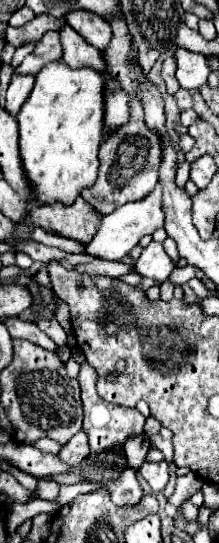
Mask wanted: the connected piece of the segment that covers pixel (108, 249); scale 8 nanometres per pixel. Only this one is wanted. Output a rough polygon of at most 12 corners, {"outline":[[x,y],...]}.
{"outline":[[164,184],[102,218],[86,252],[122,260],[164,226]]}

